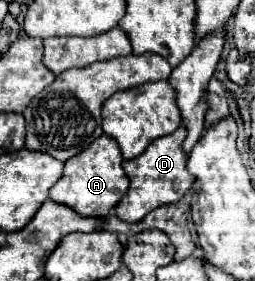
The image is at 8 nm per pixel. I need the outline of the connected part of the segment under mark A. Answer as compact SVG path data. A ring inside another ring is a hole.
M100 135L90 147L78 153L74 159L64 163L62 179L50 189L50 199L74 209L82 217L104 219L112 207L122 201L122 195L128 191L128 177L122 169L122 153L118 143L108 135Z

